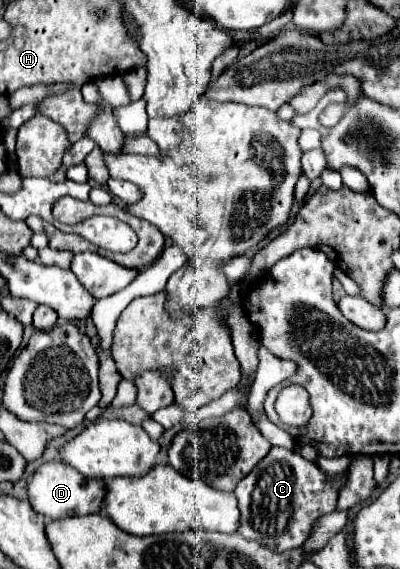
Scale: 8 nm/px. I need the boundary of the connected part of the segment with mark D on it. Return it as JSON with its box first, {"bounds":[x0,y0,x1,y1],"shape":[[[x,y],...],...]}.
{"bounds":[29,461,103,519],"shape":[[[47,461],[37,467],[33,473],[29,485],[29,503],[37,513],[43,513],[47,519],[61,519],[69,515],[87,515],[97,513],[101,499],[103,499],[103,483],[95,481],[91,477],[83,477],[79,471],[71,469],[69,465],[63,465],[61,461]]]}

